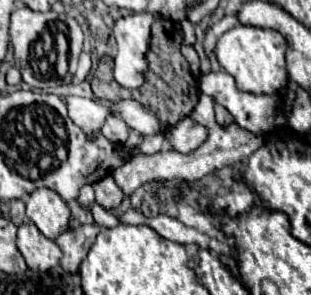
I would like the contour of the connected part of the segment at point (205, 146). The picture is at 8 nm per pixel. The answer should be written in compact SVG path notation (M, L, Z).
M207 94L199 96L199 102L197 102L197 106L193 108L193 112L189 116L195 122L201 122L203 126L207 126L207 130L209 130L207 140L197 150L193 150L189 154L179 154L179 152L171 150L171 152L157 152L157 154L151 154L151 156L147 156L147 154L133 156L121 168L113 170L115 182L119 184L119 188L127 196L133 190L137 190L139 186L143 186L147 182L153 182L153 180L183 180L183 182L193 182L193 180L199 180L205 174L209 174L213 170L219 170L223 166L235 166L237 162L243 162L251 152L255 152L261 146L261 142L263 142L263 136L247 132L247 130L239 128L237 124L231 124L229 128L221 128L215 122L215 116L213 116L213 98L209 98Z

